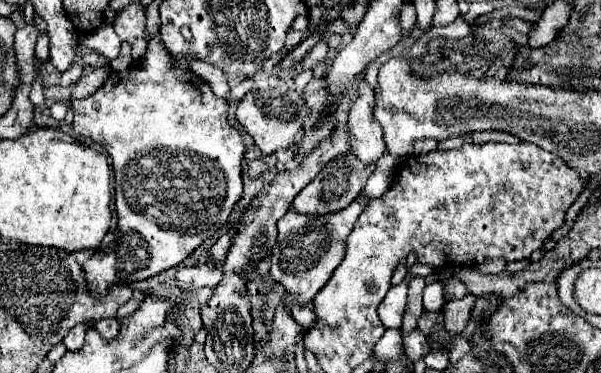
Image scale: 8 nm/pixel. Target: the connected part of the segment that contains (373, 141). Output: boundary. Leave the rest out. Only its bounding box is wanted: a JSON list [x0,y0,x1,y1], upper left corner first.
[348,76,386,164]

